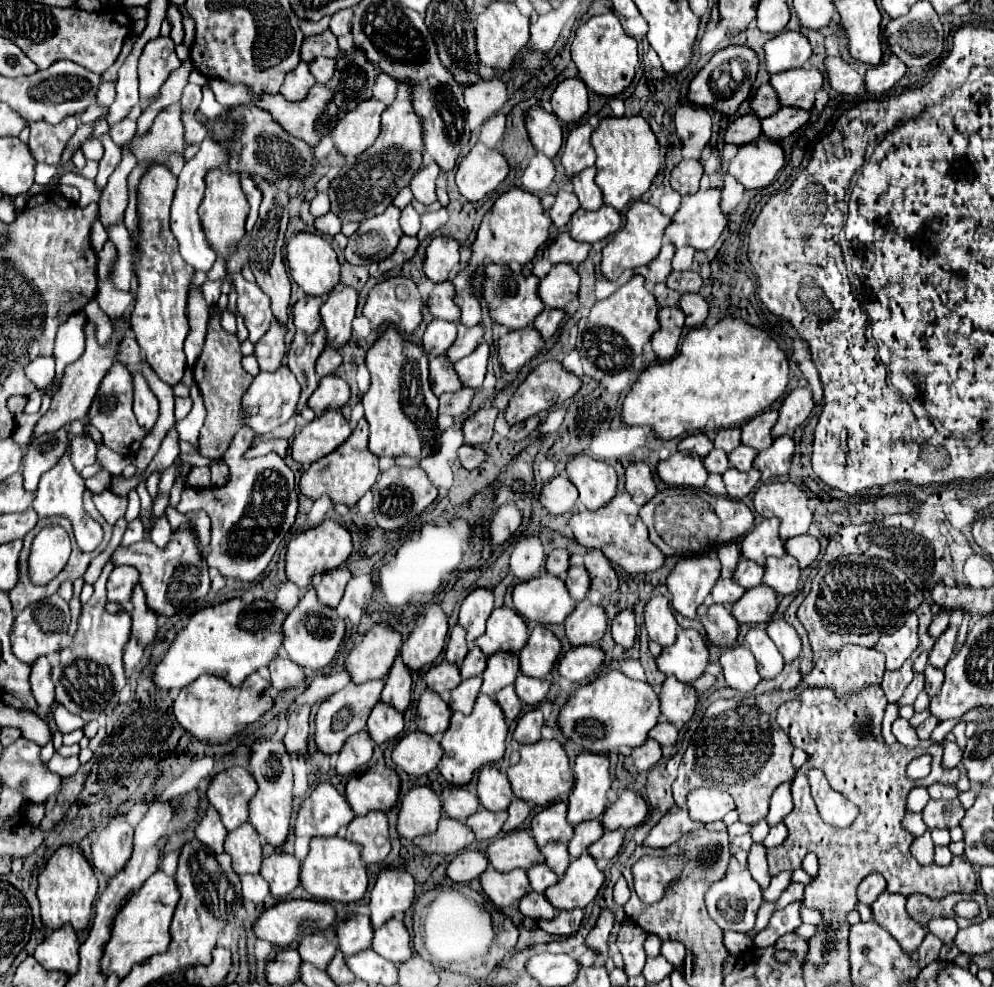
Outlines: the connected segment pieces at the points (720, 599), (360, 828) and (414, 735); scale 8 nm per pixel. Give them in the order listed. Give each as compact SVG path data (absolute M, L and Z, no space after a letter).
M727 578L727 580L719 580L715 584L715 588L711 590L711 600L715 604L723 604L723 606L729 606L733 602L737 602L741 596L745 594L745 588L739 588L739 584L735 584L735 580Z
M369 812L367 816L357 816L347 826L347 840L363 846L361 858L365 864L379 864L391 852L387 816L383 812Z
M411 732L393 748L393 762L409 776L425 776L437 768L443 748L425 732Z

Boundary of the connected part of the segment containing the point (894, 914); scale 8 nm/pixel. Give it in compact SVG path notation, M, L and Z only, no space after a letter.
M883 892L873 904L873 920L887 928L887 932L899 942L903 952L911 956L911 960L919 960L919 944L923 942L927 928L921 928L917 922L913 922L905 912L905 896Z

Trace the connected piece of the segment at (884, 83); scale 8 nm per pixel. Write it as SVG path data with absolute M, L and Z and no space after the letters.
M891 56L889 60L881 62L879 66L867 70L865 74L865 86L873 94L883 94L891 90L907 72L907 64L903 64L897 56Z

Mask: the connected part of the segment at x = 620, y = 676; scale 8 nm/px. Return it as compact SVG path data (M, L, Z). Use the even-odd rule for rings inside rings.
M611 670L593 684L579 688L567 700L559 714L559 726L567 740L573 740L589 752L603 754L617 750L619 746L637 748L645 744L651 728L659 722L659 714L659 696L647 682L627 678L621 670Z

